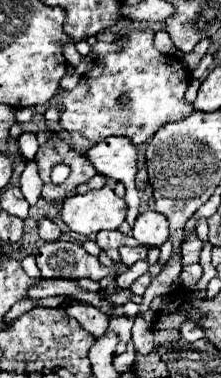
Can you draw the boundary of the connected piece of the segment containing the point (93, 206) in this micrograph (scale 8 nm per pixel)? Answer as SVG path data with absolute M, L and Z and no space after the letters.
M111 186L87 194L75 194L63 200L61 220L77 234L91 236L101 230L117 230L125 220L125 200Z

